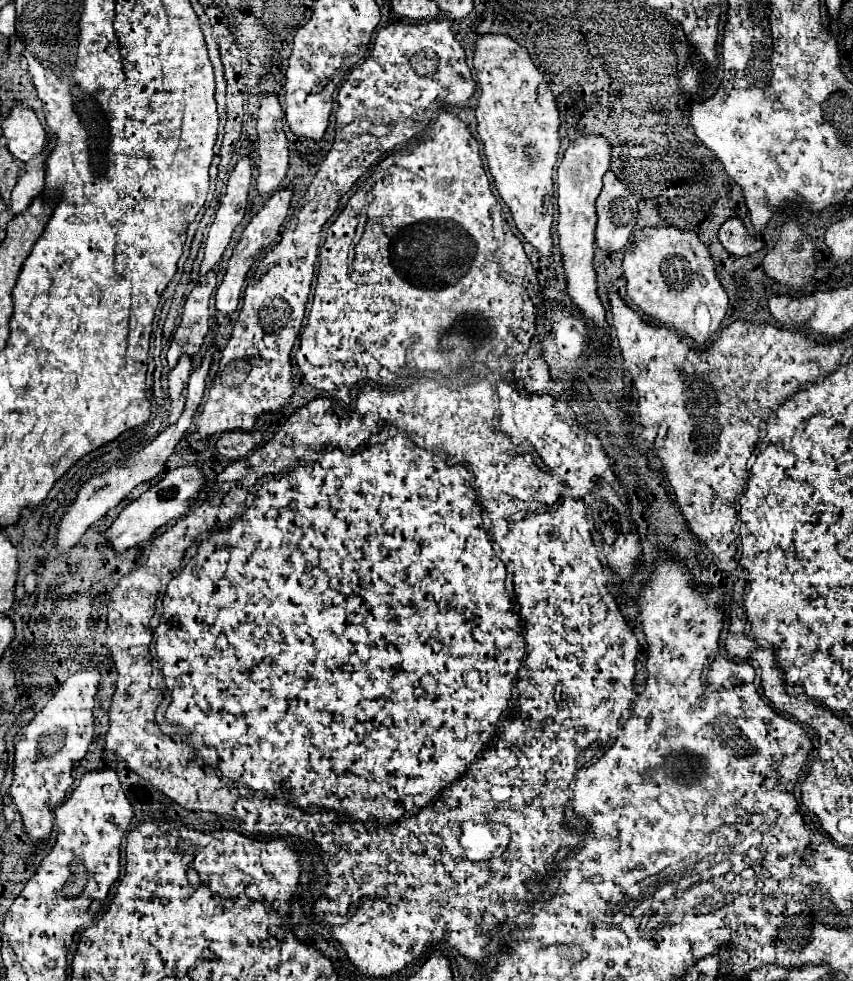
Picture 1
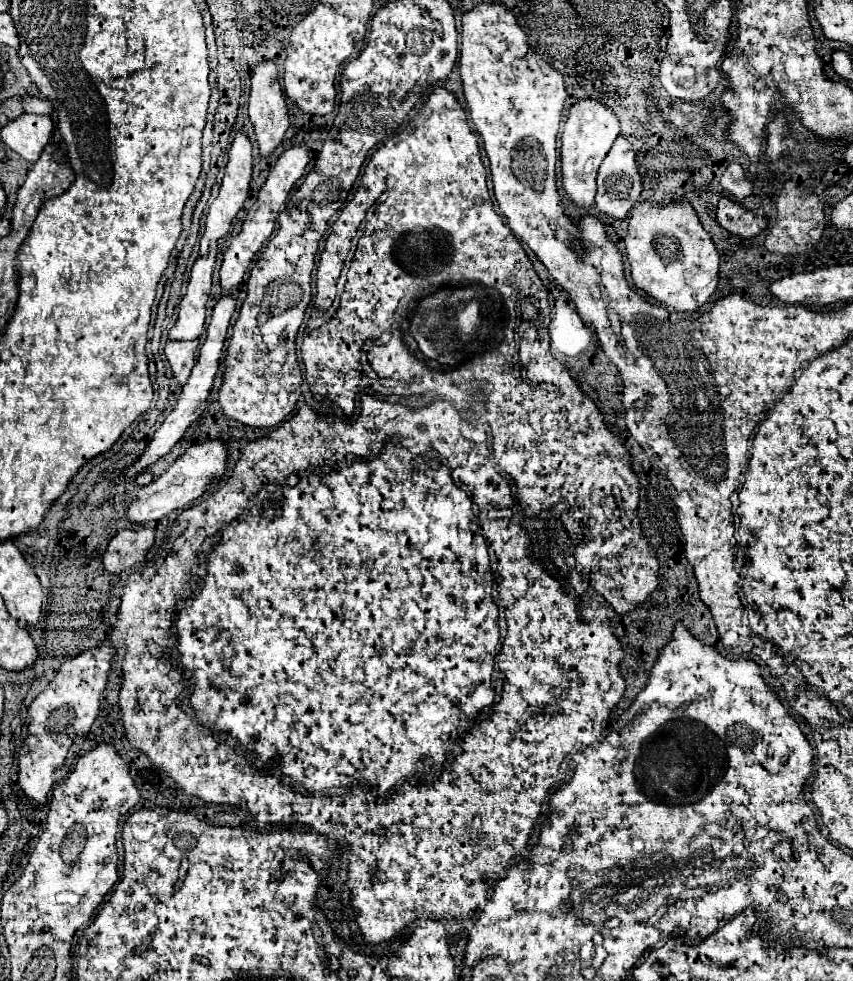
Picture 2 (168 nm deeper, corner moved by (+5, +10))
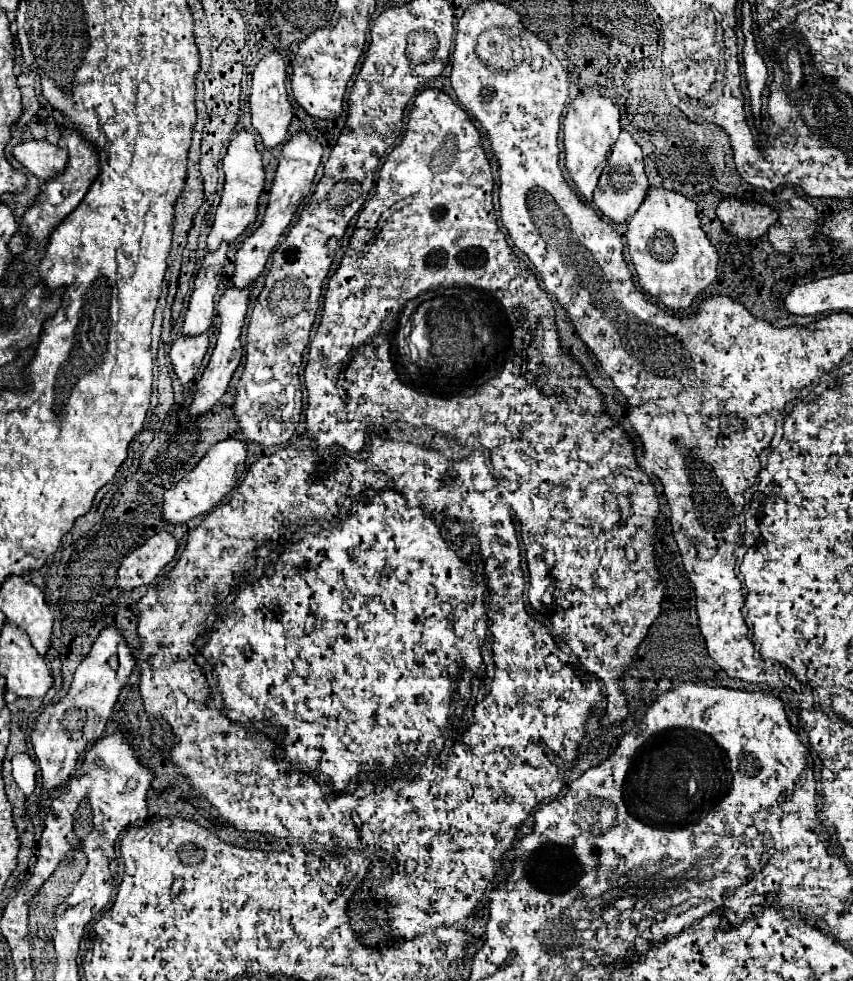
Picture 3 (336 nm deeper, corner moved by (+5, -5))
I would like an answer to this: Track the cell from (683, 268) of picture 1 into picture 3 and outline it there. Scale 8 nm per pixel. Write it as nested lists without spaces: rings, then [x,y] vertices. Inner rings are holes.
[[[649,188],[645,202],[629,220],[627,246],[639,284],[663,308],[689,310],[693,300],[717,278],[717,250],[707,240],[697,218],[697,204],[679,192]]]

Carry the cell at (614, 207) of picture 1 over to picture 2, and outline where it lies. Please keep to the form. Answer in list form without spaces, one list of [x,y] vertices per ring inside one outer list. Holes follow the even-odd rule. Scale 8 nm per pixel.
[[[619,135],[617,141],[613,143],[611,151],[607,153],[607,157],[603,159],[603,163],[601,163],[601,167],[599,167],[595,209],[599,211],[601,205],[603,205],[605,209],[609,207],[609,213],[611,213],[609,217],[623,219],[623,217],[629,213],[629,209],[637,203],[641,191],[643,191],[643,179],[641,179],[641,173],[637,171],[637,161],[635,161],[633,143],[627,141],[623,135]]]

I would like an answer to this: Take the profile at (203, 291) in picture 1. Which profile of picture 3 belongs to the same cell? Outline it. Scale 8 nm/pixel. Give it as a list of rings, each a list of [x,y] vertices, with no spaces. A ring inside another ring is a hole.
[[[223,242],[217,251],[217,256],[209,254],[203,260],[203,266],[195,278],[195,288],[187,304],[185,320],[183,320],[183,336],[199,336],[207,332],[215,314],[215,292],[219,286],[219,272],[223,270],[228,243]]]

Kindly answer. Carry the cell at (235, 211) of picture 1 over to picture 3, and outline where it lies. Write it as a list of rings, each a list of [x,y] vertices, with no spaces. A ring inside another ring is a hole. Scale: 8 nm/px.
[[[241,130],[231,140],[227,154],[223,158],[223,170],[225,170],[225,186],[221,194],[221,204],[217,206],[215,222],[207,236],[209,252],[215,252],[221,246],[221,242],[233,242],[249,226],[249,222],[255,222],[257,218],[257,200],[263,190],[265,172],[261,164],[261,154],[255,148],[255,136],[251,132]]]

